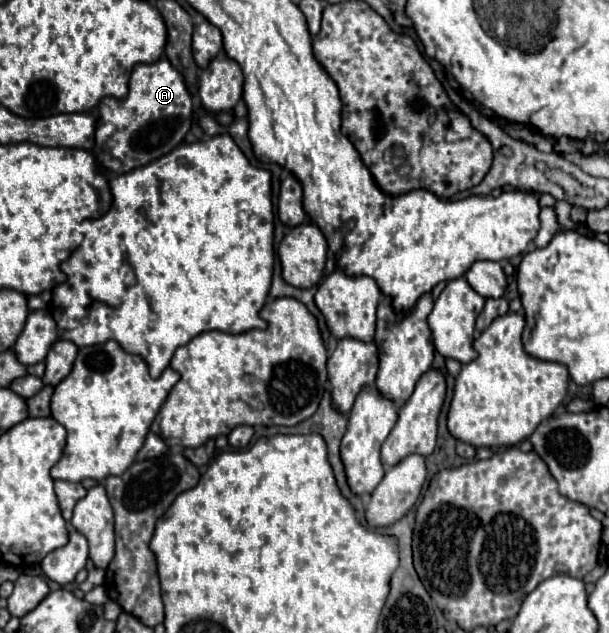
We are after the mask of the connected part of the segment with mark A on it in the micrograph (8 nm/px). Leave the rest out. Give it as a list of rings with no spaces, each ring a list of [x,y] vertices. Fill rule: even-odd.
[[[161,58],[153,64],[137,64],[129,80],[129,94],[123,100],[101,100],[95,148],[91,152],[105,172],[127,172],[177,148],[191,128],[191,112],[193,104],[187,84],[167,58]]]

